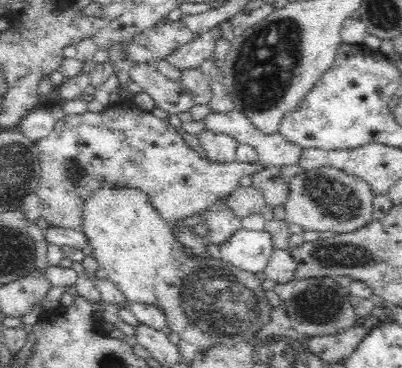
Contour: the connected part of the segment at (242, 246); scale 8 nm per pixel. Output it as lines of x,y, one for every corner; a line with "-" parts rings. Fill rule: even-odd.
236,230
219,246
221,262
229,262
248,273
264,272
275,252
272,237
266,230

